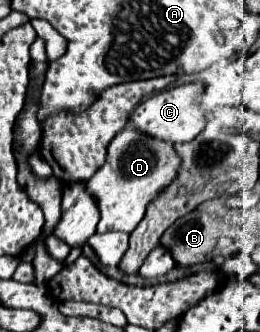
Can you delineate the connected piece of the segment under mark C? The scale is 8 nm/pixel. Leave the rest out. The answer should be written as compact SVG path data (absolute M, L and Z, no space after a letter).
M201 83L181 85L181 87L159 91L155 95L151 95L145 103L137 105L135 111L131 113L129 121L137 131L141 131L149 137L161 139L161 141L169 141L169 143L193 141L205 127L205 113L199 105L195 105L195 99L201 91L203 91Z

